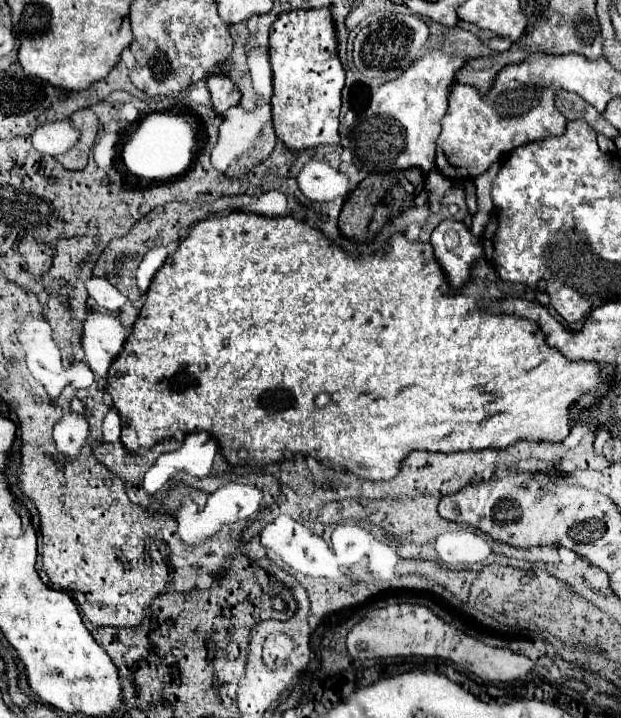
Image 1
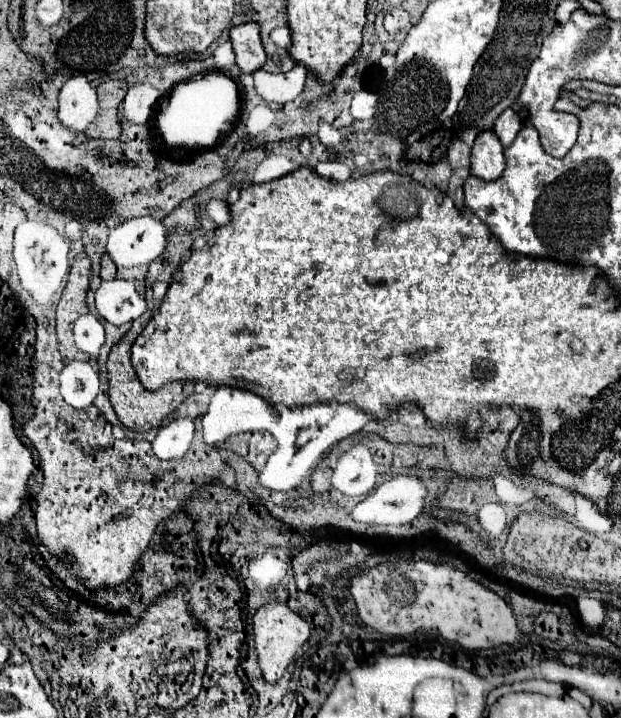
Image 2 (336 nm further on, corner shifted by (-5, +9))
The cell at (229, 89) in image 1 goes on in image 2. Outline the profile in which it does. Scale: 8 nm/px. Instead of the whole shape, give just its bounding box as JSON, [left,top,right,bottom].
[231,23,265,73]

